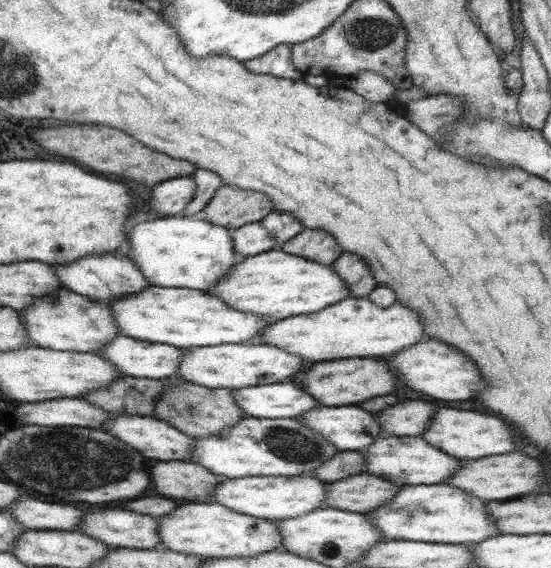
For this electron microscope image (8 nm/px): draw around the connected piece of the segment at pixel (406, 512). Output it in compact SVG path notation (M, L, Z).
M446 483L402 486L391 501L366 516L386 535L386 540L469 545L499 534L498 524L487 511L486 499Z

